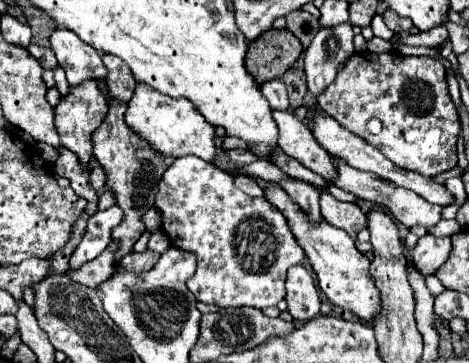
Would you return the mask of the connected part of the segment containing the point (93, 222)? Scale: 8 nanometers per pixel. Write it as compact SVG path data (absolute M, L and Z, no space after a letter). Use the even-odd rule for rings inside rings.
M117 205L109 207L107 211L99 211L87 221L87 233L77 245L77 251L73 251L73 259L69 261L71 269L81 267L83 263L95 259L99 253L103 253L109 245L109 231L123 219L121 209Z

